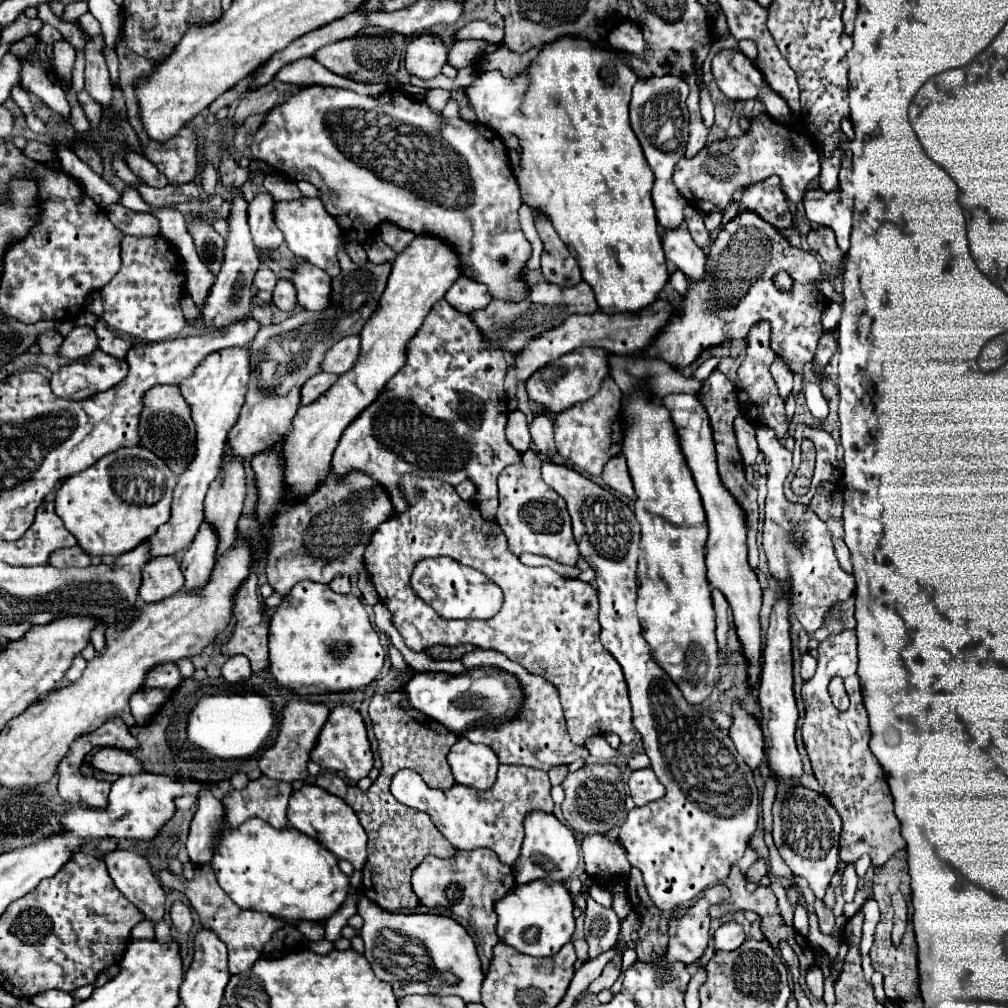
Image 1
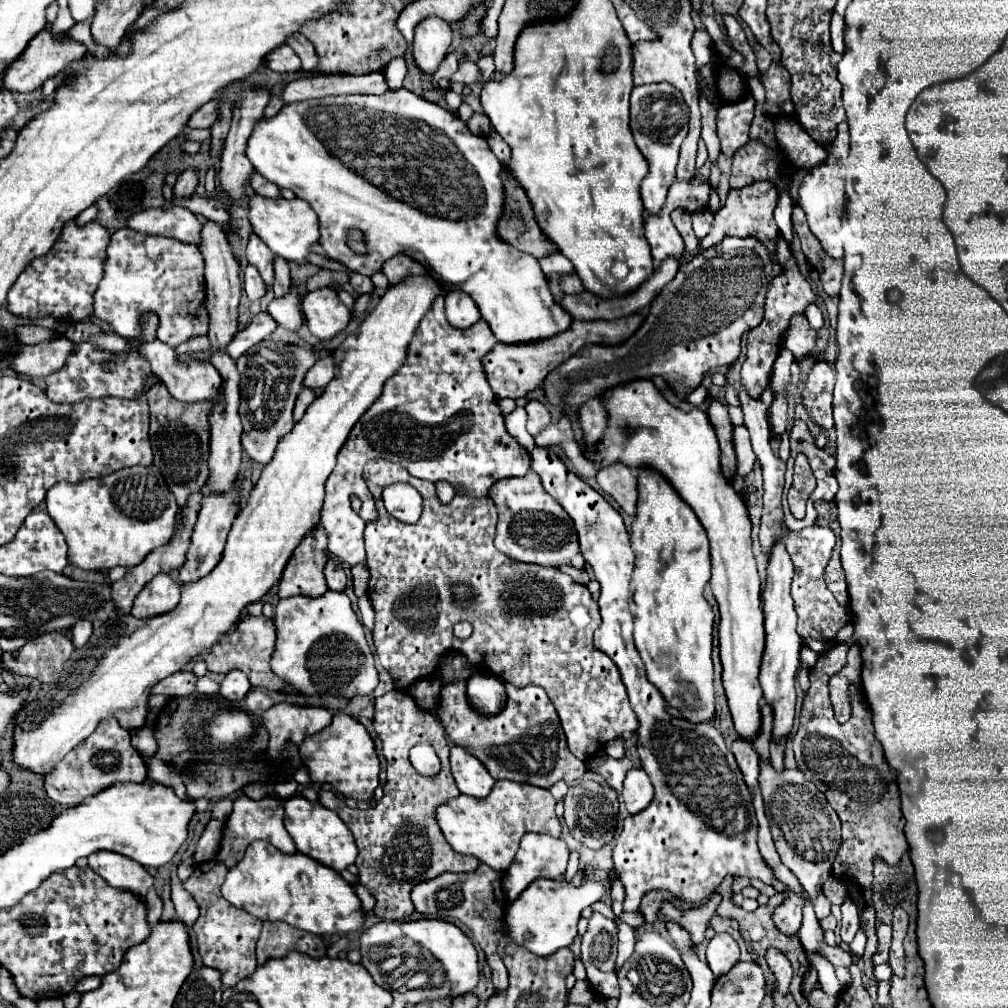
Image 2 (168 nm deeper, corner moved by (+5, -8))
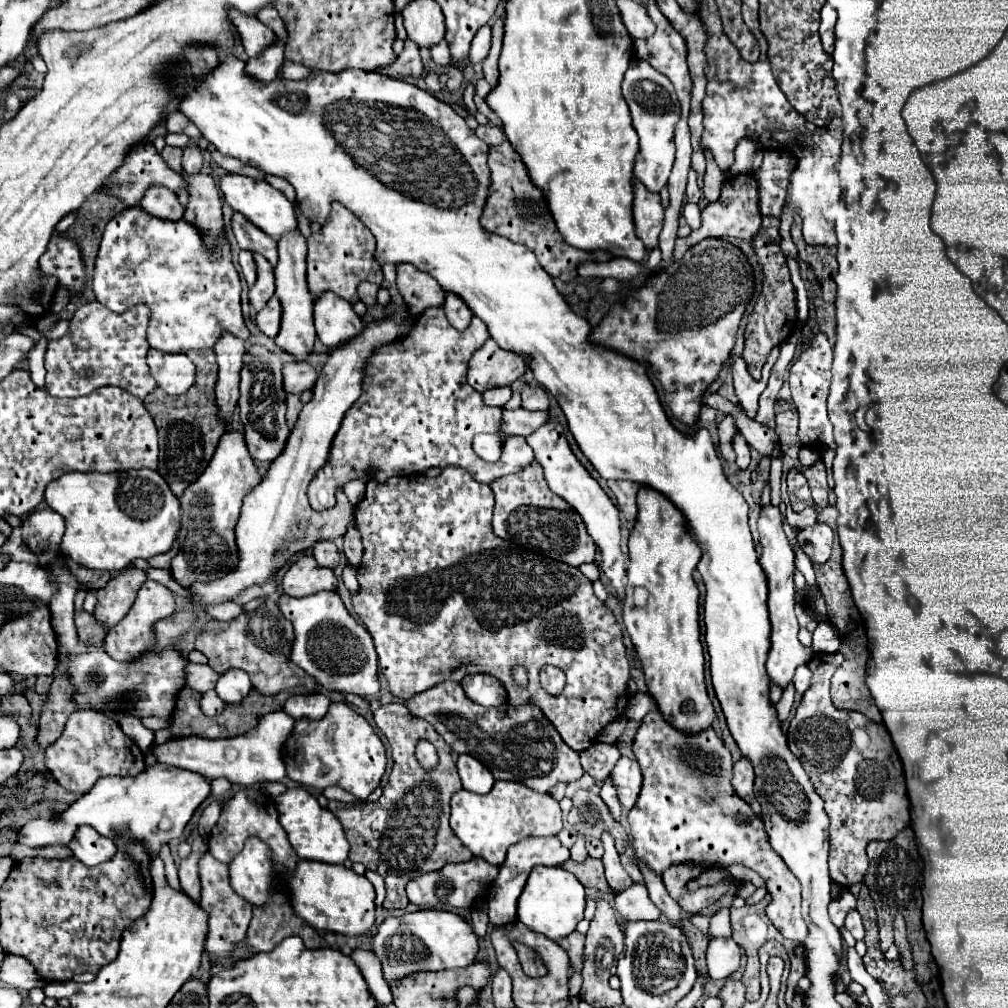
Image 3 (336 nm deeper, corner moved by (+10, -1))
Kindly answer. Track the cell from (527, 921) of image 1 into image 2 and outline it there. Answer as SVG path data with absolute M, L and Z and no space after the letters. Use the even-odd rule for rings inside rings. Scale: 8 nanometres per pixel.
M535 880L527 886L519 900L515 900L505 914L505 932L519 946L527 948L535 956L551 956L559 948L565 948L577 936L577 922L581 918L581 910L591 906L593 902L603 900L609 890L601 882L587 880L581 886L567 884L563 880Z

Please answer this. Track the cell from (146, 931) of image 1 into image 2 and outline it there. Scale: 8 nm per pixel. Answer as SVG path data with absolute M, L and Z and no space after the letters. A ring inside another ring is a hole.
M151 888L151 892L147 894L147 922L149 922L151 928L159 922L161 910L163 910L163 902L161 902L159 896L155 894L155 888Z

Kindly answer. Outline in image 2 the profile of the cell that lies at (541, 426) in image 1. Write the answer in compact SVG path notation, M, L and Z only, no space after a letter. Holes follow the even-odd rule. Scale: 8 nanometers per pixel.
M537 400L527 402L525 410L527 410L527 430L533 436L539 434L551 422L551 414L549 414L547 406L541 404L541 402L537 402Z

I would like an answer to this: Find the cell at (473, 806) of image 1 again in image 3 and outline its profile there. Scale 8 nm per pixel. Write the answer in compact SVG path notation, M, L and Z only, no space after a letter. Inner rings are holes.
M496 781L492 791L476 795L470 791L458 791L452 797L450 825L458 839L478 857L492 865L502 865L510 845L526 837L558 835L562 829L562 809L548 793L534 793L526 785L516 781Z

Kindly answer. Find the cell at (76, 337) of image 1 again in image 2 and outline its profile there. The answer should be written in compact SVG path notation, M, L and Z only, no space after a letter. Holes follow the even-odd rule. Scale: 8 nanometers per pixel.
M59 336L53 342L41 342L35 346L23 346L17 356L13 358L13 370L23 376L33 376L33 378L43 378L49 376L51 372L57 372L59 368L65 366L65 360L71 356L75 344Z

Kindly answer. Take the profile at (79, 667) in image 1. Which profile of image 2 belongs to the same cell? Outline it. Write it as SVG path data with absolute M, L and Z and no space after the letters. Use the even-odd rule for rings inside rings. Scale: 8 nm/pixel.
M51 632L43 638L39 636L39 640L33 640L15 652L5 652L3 666L15 674L53 684L59 680L59 674L73 650L73 642L67 636Z

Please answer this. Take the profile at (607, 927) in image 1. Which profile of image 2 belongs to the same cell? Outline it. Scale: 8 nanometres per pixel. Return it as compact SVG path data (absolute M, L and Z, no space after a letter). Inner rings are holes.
M593 914L589 918L589 928L583 934L581 960L587 968L587 980L601 998L619 996L617 976L613 974L613 964L617 958L617 928L615 922Z

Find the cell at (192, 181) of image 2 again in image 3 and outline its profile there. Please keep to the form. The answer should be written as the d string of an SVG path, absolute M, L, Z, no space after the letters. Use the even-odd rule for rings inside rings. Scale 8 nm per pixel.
M186 145L184 147L184 159L182 159L182 167L186 173L198 173L202 169L204 163L204 155L196 145Z

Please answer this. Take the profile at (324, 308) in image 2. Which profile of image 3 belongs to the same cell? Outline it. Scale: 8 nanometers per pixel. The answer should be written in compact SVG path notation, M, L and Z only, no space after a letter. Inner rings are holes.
M324 293L314 301L314 323L318 339L330 349L364 331L364 323L352 305L334 293Z

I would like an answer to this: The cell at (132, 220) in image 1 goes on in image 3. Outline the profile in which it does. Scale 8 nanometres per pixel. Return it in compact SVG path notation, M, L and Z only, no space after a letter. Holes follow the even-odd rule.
M150 185L140 201L140 205L148 211L154 213L156 217L164 217L164 219L182 219L182 205L178 203L176 193L172 193L168 187L162 185Z

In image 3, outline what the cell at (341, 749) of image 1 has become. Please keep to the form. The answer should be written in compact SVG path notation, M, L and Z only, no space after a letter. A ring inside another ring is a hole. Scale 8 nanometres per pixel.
M332 703L320 721L296 721L288 741L284 743L286 775L316 791L338 785L354 797L368 797L386 771L386 747L372 725L350 709L346 703Z

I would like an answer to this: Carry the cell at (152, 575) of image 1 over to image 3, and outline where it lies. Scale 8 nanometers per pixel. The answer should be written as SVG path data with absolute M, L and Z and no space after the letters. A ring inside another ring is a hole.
M146 581L142 587L140 587L140 593L130 609L130 613L114 627L108 631L106 639L104 639L104 651L118 659L118 661L128 661L130 657L138 657L140 653L146 653L150 649L154 649L154 641L156 641L156 635L154 635L154 625L160 621L160 619L168 619L172 613L174 613L176 605L174 605L174 595L160 583L156 581Z

